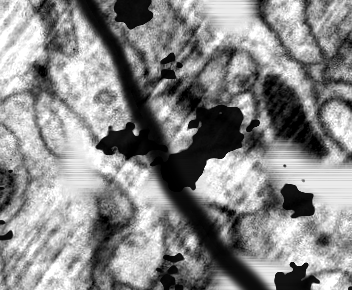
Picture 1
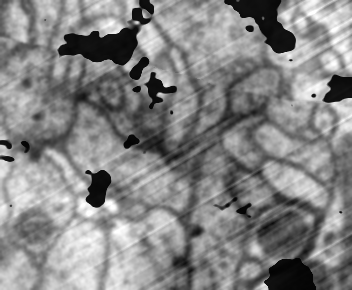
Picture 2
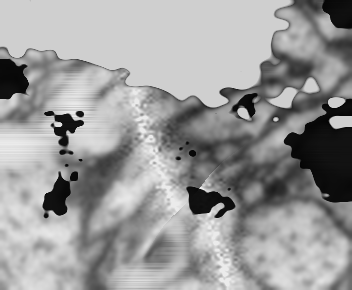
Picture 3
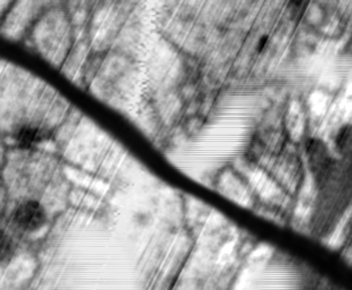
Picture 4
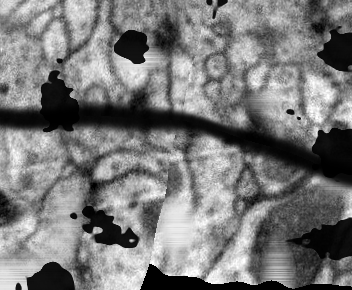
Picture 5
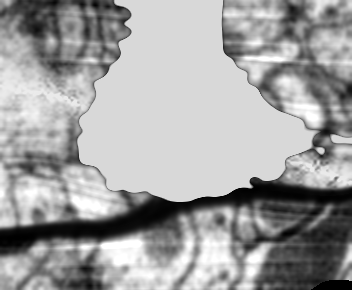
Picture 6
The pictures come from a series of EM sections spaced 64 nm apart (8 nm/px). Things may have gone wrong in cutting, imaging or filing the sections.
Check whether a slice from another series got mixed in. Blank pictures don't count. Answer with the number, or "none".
3

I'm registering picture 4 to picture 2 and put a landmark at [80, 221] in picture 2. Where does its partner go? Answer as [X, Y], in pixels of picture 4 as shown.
[72, 208]

